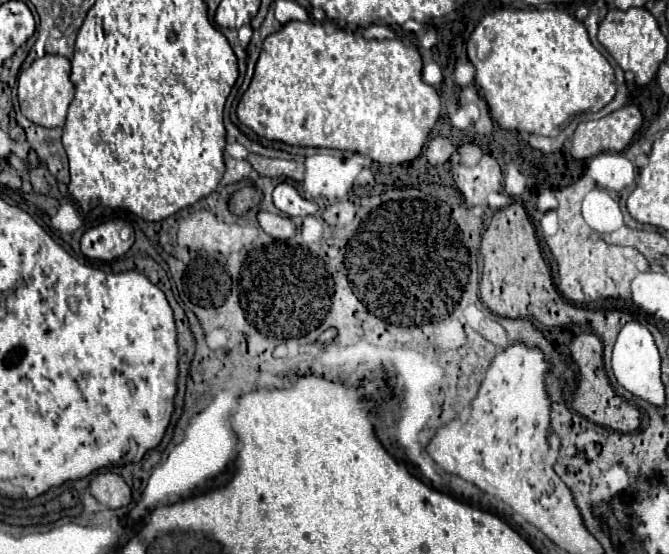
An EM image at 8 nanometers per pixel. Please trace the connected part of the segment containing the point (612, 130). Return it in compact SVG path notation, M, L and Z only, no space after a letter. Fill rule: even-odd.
M626 105L610 115L580 123L572 137L572 157L590 159L602 151L624 151L642 125L642 113L636 105Z

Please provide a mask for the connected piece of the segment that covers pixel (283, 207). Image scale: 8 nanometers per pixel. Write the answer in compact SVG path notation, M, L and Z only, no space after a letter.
M280 183L274 189L274 205L278 207L280 213L284 213L288 217L304 217L304 215L314 215L318 211L318 205L314 201L304 199L288 183Z

